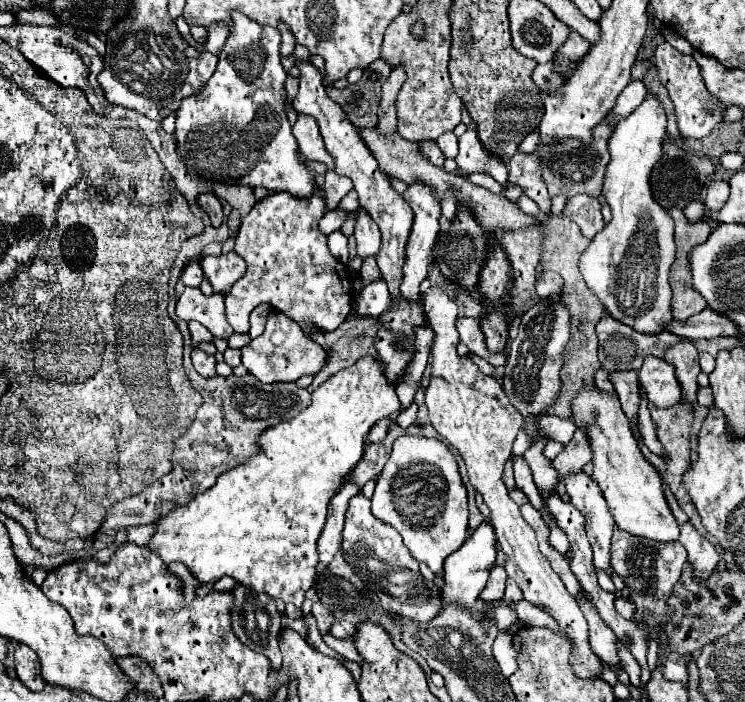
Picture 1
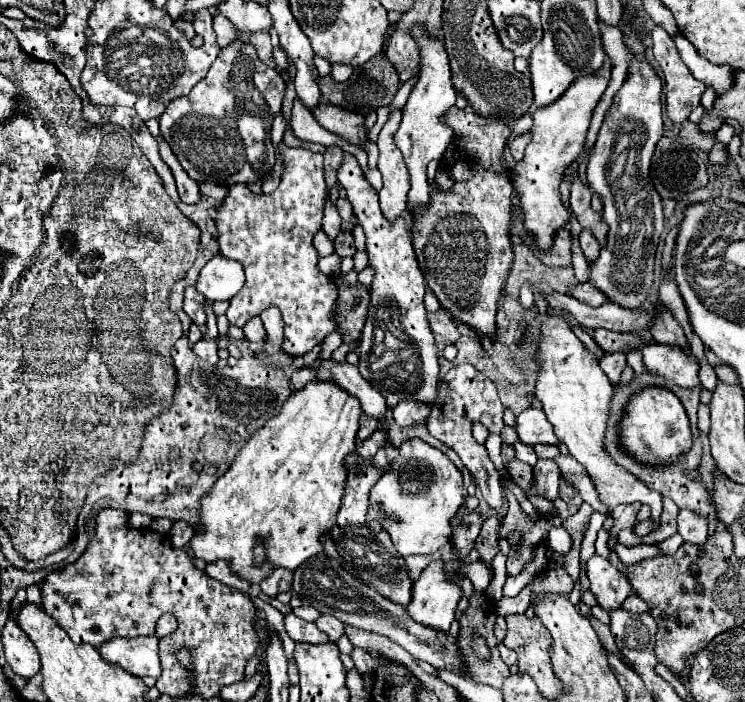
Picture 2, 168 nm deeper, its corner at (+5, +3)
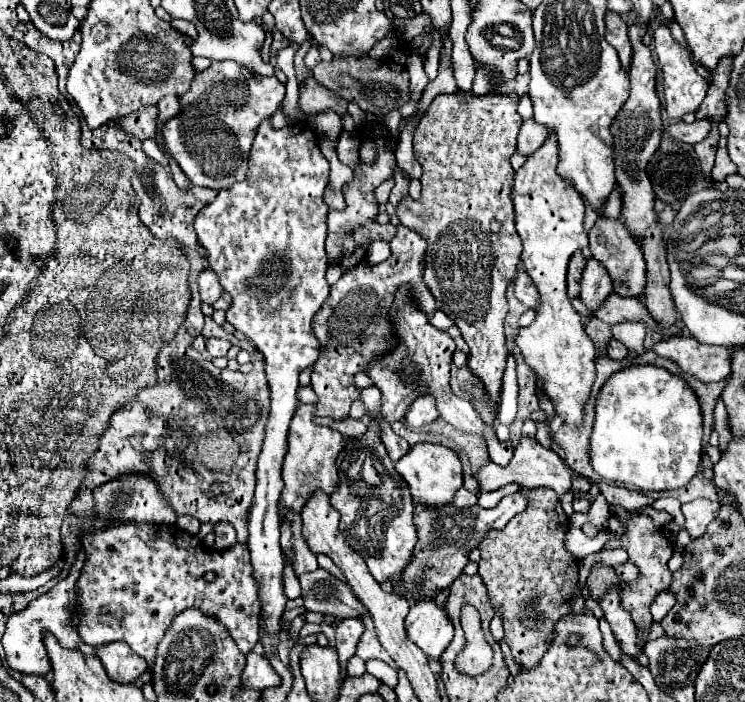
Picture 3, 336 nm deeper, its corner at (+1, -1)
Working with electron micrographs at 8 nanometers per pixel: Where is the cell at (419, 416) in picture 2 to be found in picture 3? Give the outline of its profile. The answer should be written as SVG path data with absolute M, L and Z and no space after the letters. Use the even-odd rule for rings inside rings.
M423 395L407 409L403 423L405 423L405 427L423 427L423 425L433 423L437 419L437 415L439 413L435 409L435 399L431 395Z

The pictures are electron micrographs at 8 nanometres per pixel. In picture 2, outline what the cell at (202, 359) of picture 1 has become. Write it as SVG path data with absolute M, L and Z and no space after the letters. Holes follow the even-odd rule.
M201 339L201 341L197 341L195 345L193 345L193 351L201 357L201 359L205 359L205 361L209 361L211 365L215 365L217 361L219 361L219 355L217 355L217 351L219 351L219 347L217 347L217 339Z

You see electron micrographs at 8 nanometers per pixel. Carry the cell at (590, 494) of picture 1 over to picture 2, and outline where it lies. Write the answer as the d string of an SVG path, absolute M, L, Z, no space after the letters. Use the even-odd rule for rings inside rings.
M593 555L587 561L587 575L591 581L589 591L597 599L597 605L605 611L621 609L623 601L631 595L631 585L627 577L599 555Z

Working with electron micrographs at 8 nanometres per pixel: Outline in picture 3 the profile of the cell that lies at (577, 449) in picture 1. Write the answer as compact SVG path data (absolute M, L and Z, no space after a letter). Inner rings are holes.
M519 491L513 495L505 495L499 501L499 505L493 509L483 509L479 505L473 505L467 509L459 509L455 505L445 505L441 509L427 509L427 507L423 509L421 505L417 505L415 507L417 509L415 527L417 527L419 541L415 545L415 553L413 553L411 563L401 573L401 577L405 581L405 591L411 593L409 601L417 603L421 599L433 599L433 597L437 597L439 591L451 587L455 577L467 565L469 553L475 547L479 547L481 539L491 529L505 527L507 521L511 517L515 517L517 513L521 513L523 509L527 509L527 505L529 505L529 501Z

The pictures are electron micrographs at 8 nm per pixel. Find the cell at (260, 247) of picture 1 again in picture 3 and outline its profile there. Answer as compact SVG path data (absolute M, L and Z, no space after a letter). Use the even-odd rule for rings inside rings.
M265 119L253 141L253 149L249 153L249 171L243 183L235 183L227 191L219 191L213 203L205 205L195 219L197 237L207 251L209 267L219 275L221 285L233 297L233 305L225 311L227 321L235 325L237 331L245 333L257 349L265 357L267 381L271 387L271 415L267 421L263 451L257 461L257 489L255 503L249 515L249 553L253 565L253 577L259 585L259 601L261 615L259 621L263 625L261 643L265 655L277 653L279 647L279 631L281 617L285 613L287 597L283 593L283 567L285 559L279 547L279 493L283 489L281 481L281 465L287 451L287 429L289 421L299 405L297 387L299 373L313 365L319 357L319 339L313 333L313 317L323 307L329 297L329 283L325 279L327 271L327 253L325 253L325 237L327 237L327 213L329 207L323 201L323 187L329 181L329 161L323 157L319 145L315 143L317 135L307 123L297 123L293 127L273 129L271 121Z

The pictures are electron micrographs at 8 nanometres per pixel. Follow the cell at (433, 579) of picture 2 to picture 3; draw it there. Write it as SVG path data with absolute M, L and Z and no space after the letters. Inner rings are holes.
M419 601L405 617L405 629L429 659L439 659L453 639L455 627L445 609L435 601Z

